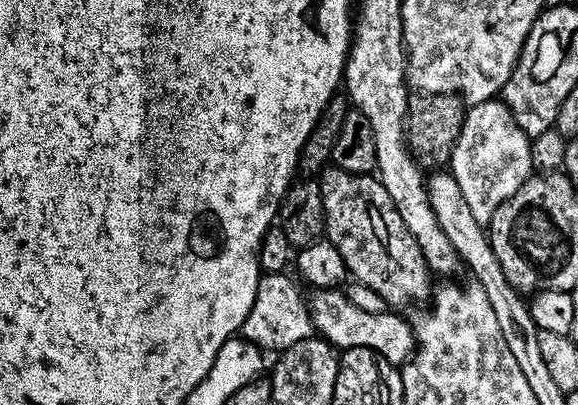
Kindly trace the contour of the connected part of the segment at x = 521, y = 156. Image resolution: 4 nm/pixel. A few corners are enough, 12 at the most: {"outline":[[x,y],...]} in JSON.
{"outline":[[501,99],[466,108],[450,155],[478,220],[530,179],[531,137]]}

